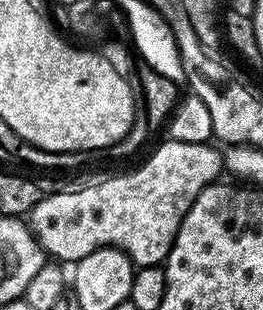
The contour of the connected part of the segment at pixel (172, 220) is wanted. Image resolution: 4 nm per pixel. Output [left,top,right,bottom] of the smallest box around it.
[26,138,224,268]

